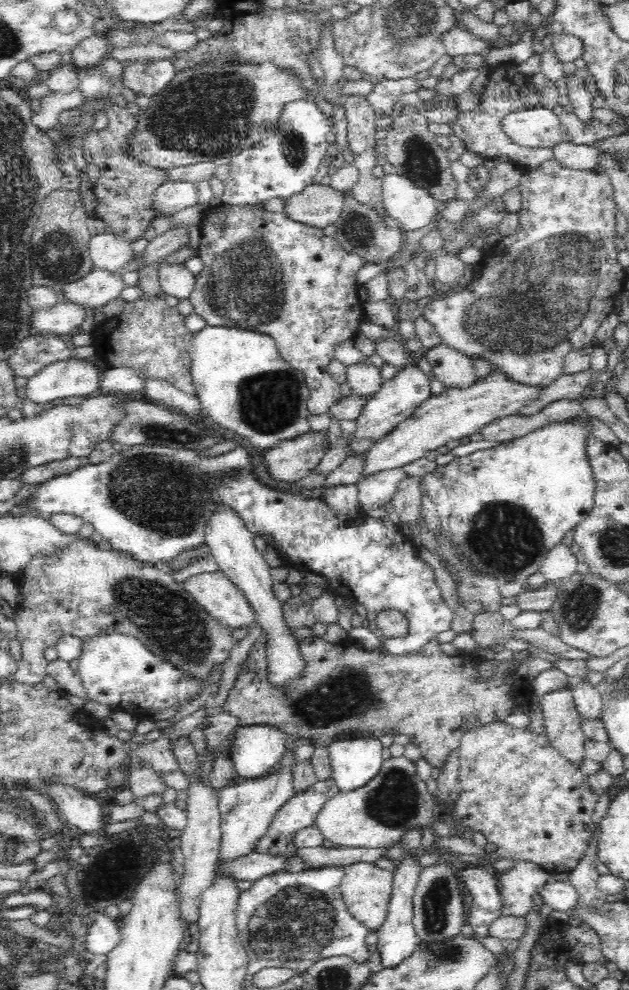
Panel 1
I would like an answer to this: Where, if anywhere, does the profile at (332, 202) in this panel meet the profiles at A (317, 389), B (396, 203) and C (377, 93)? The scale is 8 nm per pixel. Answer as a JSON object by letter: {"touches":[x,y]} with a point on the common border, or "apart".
{"A":{"touches":[299,222]},"B":"apart","C":"apart"}

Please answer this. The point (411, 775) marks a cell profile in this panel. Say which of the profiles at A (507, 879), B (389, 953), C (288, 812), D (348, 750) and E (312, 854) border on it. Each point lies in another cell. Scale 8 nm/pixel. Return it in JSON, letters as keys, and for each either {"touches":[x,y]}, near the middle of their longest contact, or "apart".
{"A":"apart","B":{"touches":[409,832]},"C":{"touches":[323,807]},"D":{"touches":[368,782]},"E":{"touches":[364,847]}}

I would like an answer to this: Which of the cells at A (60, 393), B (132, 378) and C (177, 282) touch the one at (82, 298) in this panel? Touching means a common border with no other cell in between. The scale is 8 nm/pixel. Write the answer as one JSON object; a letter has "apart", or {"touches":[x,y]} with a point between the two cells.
{"A":"apart","B":"apart","C":"apart"}

